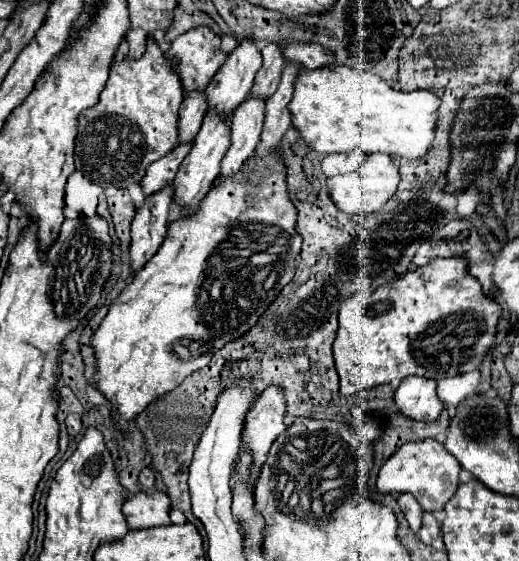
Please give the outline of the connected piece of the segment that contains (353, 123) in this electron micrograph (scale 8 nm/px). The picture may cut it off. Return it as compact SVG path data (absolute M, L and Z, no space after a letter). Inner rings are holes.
M281 44L281 48L289 62L305 66L295 82L295 96L289 110L293 114L293 126L315 152L341 154L363 150L365 154L383 152L409 160L421 160L429 154L441 104L433 92L401 92L375 74L333 64L335 58L331 52L319 44Z

